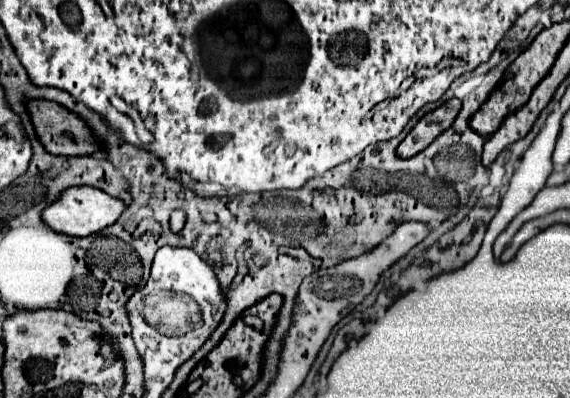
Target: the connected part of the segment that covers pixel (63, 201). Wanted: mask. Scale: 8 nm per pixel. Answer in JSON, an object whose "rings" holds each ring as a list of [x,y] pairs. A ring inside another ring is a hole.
{"rings":[[[78,187],[78,189],[66,189],[66,193],[62,193],[62,197],[54,205],[44,209],[42,219],[58,233],[72,235],[72,237],[88,237],[88,235],[100,233],[102,229],[114,225],[114,221],[118,221],[118,217],[122,215],[124,209],[126,209],[126,205],[120,199],[108,195],[100,189]]]}

